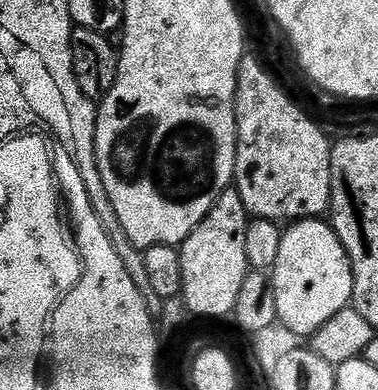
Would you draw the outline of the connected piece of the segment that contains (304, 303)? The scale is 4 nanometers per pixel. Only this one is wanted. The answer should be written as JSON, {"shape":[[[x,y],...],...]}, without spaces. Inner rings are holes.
{"shape":[[[322,217],[300,219],[283,230],[272,278],[278,318],[294,335],[315,335],[340,309],[351,306],[354,297],[354,266],[333,226]]]}

